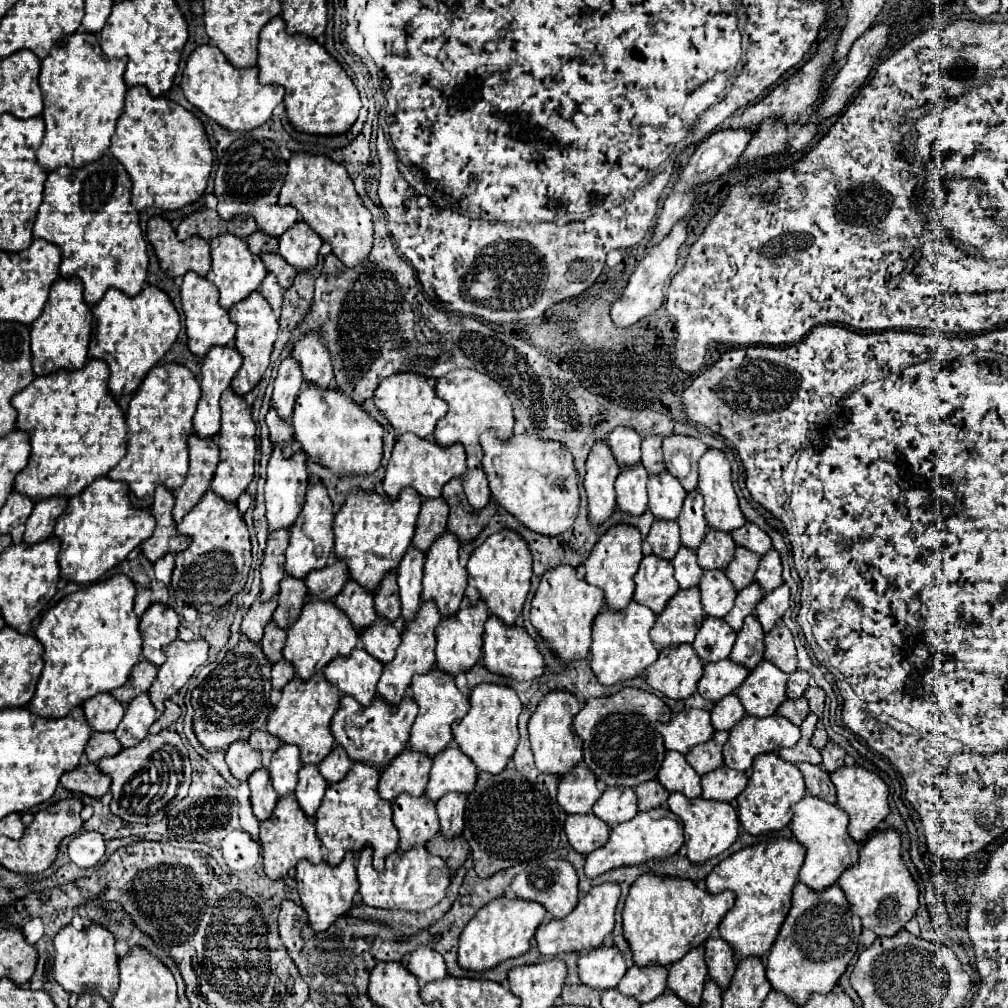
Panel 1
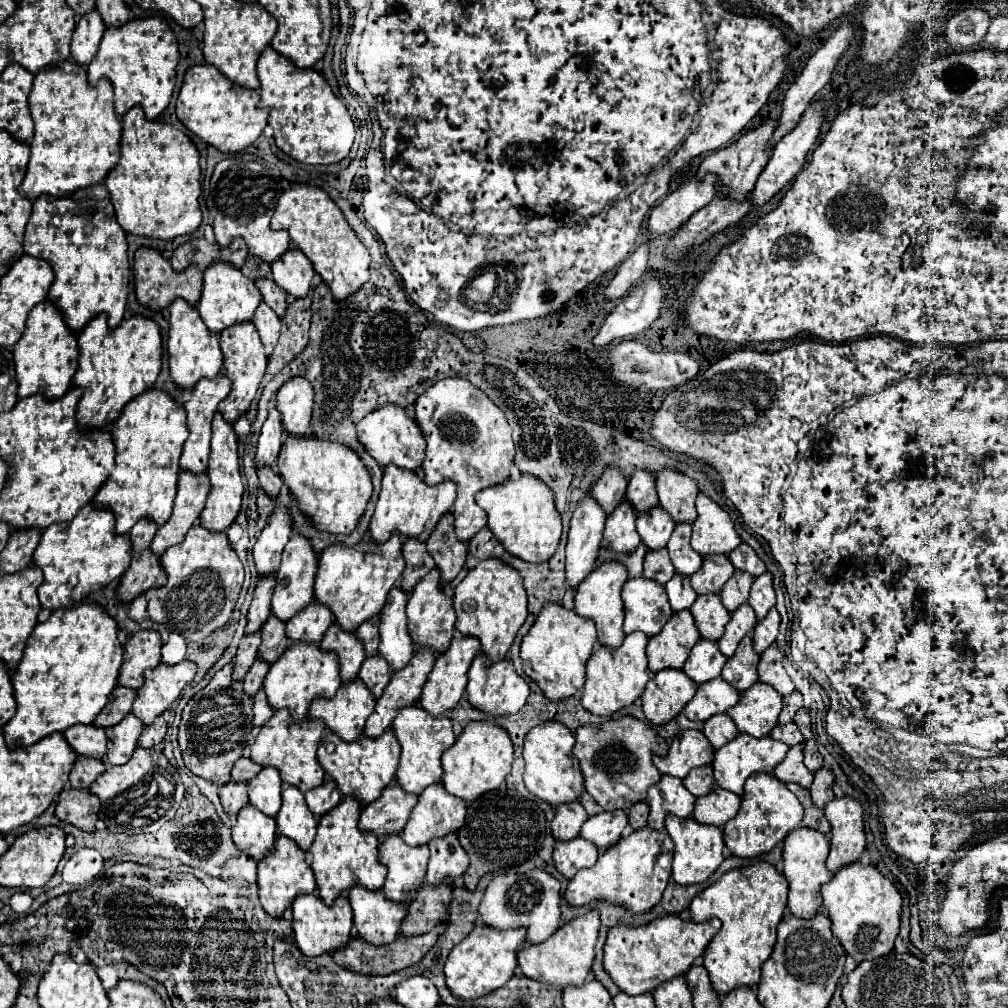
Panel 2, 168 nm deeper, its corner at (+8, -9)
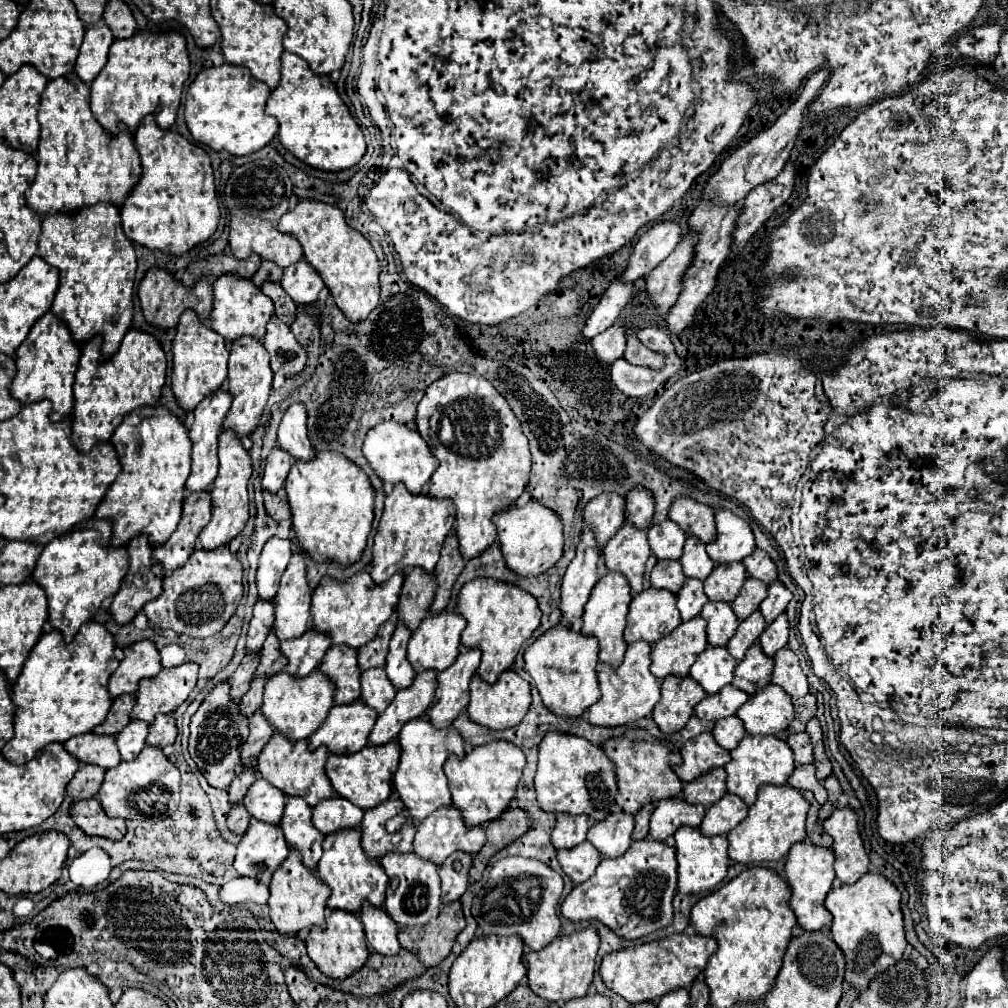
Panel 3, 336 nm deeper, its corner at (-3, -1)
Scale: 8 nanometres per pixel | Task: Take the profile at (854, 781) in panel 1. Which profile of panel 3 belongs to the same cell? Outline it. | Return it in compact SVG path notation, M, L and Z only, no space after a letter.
M835 807L823 827L833 837L837 879L841 883L855 883L863 873L869 871L869 857L859 835L855 809Z

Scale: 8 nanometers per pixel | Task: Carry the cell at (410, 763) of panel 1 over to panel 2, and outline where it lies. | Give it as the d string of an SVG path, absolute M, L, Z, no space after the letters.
M392 783L384 789L380 799L370 803L362 809L358 829L362 833L374 833L376 837L384 839L388 835L400 833L414 809L418 797L404 793L400 785Z

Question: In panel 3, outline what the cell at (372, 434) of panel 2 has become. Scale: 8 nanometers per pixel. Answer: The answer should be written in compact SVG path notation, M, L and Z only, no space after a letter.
M383 421L375 425L365 437L363 455L367 457L375 473L383 479L387 489L393 487L395 483L405 483L411 493L419 493L423 491L425 483L437 469L437 459L431 453L427 441L419 435L419 431L405 423L397 423L397 421Z

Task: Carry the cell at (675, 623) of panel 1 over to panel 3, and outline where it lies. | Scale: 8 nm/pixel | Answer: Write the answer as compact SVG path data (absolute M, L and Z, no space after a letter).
M697 615L691 621L683 621L673 633L661 637L651 653L651 673L657 679L667 675L689 675L691 665L707 649L707 621Z

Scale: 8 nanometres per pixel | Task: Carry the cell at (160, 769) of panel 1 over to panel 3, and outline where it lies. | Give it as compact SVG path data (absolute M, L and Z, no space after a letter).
M145 747L137 759L121 761L117 767L105 773L103 785L97 793L107 815L121 817L125 821L145 819L145 817L167 817L175 813L181 791L181 773L179 769L165 757L159 747Z

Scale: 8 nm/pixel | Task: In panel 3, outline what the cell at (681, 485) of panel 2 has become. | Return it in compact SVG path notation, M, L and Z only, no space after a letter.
M685 495L677 497L669 509L669 519L675 521L685 533L697 535L703 543L715 539L713 509L701 501L689 499Z

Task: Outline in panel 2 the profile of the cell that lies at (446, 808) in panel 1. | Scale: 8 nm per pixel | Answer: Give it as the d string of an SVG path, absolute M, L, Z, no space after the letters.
M448 835L444 839L436 839L430 845L430 863L426 881L432 887L438 887L442 883L454 885L454 881L464 875L470 861L464 849L458 845L456 835Z

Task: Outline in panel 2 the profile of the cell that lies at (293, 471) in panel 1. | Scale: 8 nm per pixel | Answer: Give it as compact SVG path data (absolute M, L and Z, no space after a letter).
M276 507L276 513L270 517L270 523L264 527L264 531L260 533L260 537L252 549L258 577L276 575L276 569L280 567L282 551L284 551L290 535L292 535L290 515L286 513L286 509Z

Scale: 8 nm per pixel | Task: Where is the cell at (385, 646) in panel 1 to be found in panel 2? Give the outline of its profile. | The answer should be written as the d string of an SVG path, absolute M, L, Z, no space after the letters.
M368 657L362 667L360 667L360 681L364 681L364 685L368 687L368 691L374 695L374 699L378 699L384 691L384 687L390 681L390 669L388 663L382 657Z

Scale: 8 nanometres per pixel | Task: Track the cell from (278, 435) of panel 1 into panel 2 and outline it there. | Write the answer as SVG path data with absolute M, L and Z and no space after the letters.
M272 467L258 469L258 479L260 479L260 489L262 489L270 499L278 497L280 487L282 487L282 479L274 473Z

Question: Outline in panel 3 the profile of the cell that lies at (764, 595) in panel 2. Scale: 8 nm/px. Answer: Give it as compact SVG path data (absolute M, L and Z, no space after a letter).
M777 579L777 581L773 581L771 585L769 585L769 593L767 593L767 597L763 599L763 603L761 603L761 607L759 607L759 611L763 613L763 617L765 617L765 621L767 623L771 623L779 613L783 613L785 611L785 607L787 607L787 603L791 601L791 591Z

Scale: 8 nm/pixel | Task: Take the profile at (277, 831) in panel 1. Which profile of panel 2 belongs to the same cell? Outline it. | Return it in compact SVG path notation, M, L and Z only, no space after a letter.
M280 835L276 839L274 851L276 853L268 855L266 859L262 859L258 863L258 897L260 897L264 911L270 917L282 917L296 897L306 895L306 893L314 893L316 881L314 881L314 873L312 873L310 865L306 863L304 851L296 843L288 841L288 837Z

